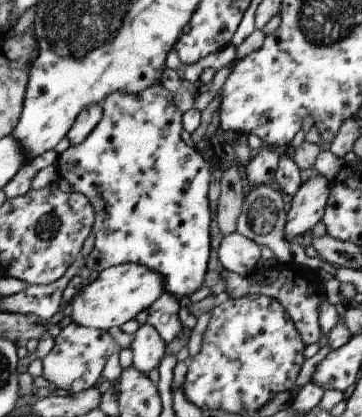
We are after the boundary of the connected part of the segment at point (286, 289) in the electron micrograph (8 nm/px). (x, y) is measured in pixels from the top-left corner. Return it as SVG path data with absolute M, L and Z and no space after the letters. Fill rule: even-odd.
M293 260L274 265L263 265L252 269L246 275L236 275L234 272L224 274L225 290L229 298L236 299L248 294L258 294L274 298L286 310L290 321L294 324L300 339L304 345L309 345L321 337L318 323L318 307L325 301L325 297L330 295L318 281L317 273L302 265L298 265Z

